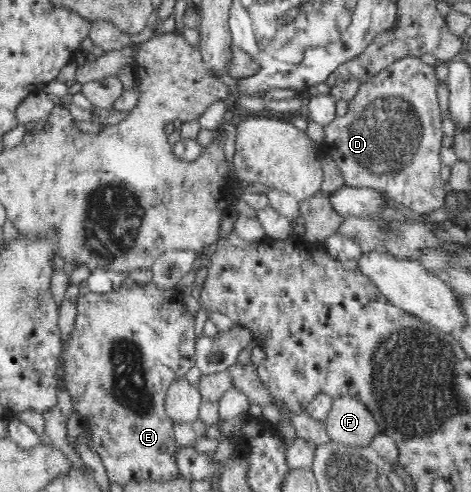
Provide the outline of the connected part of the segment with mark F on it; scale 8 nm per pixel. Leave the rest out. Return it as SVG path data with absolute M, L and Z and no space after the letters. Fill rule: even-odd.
M357 397L333 399L324 424L331 441L350 445L356 450L370 448L373 438L380 434L374 416Z

